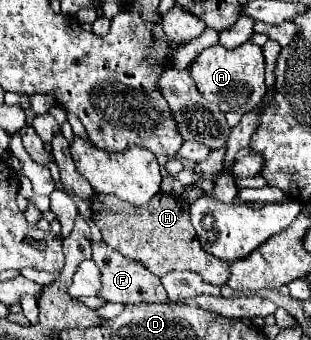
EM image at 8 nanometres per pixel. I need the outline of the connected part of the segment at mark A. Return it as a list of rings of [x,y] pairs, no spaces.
[[[252,40],[244,42],[234,50],[226,50],[220,44],[206,48],[202,54],[198,54],[194,64],[190,66],[190,76],[196,88],[200,90],[200,94],[206,100],[218,104],[222,112],[234,110],[238,114],[246,114],[254,106],[258,106],[266,94],[264,54],[262,54],[262,48],[256,46]]]

